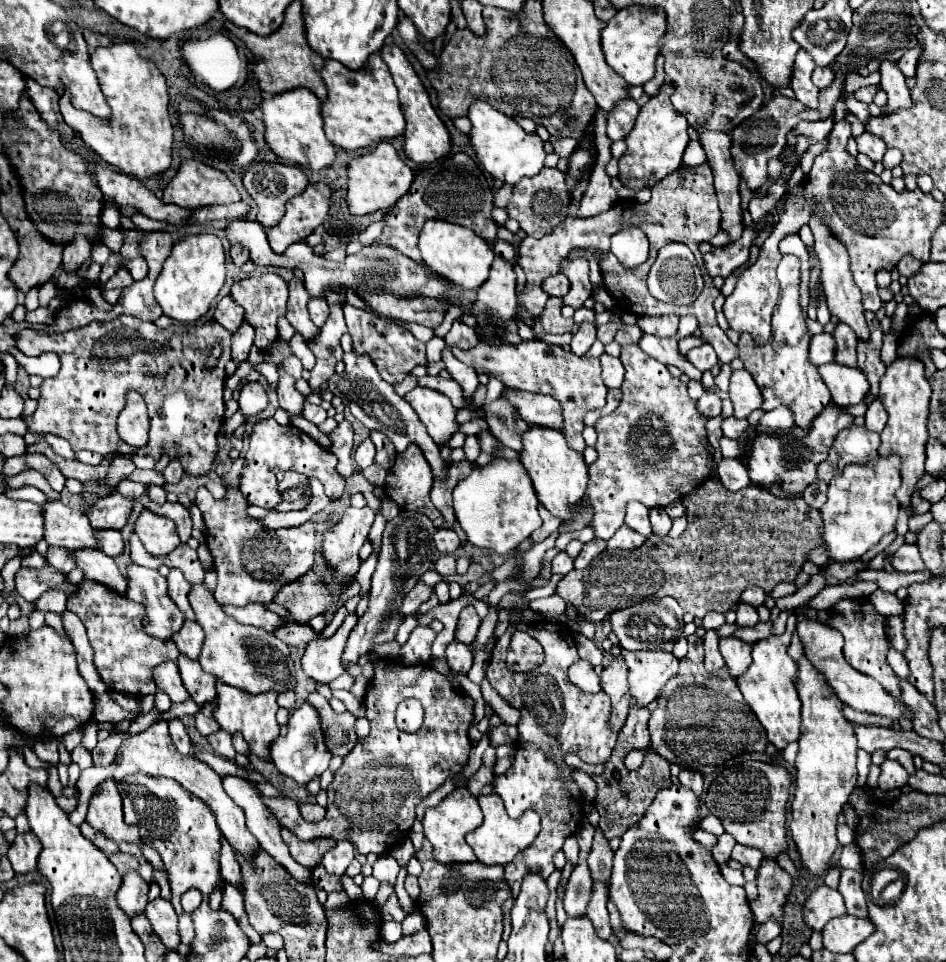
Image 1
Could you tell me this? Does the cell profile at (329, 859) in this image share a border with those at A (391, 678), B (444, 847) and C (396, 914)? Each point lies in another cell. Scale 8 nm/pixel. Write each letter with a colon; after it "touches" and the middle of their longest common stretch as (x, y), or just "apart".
A: touches (350, 843)
B: apart
C: apart

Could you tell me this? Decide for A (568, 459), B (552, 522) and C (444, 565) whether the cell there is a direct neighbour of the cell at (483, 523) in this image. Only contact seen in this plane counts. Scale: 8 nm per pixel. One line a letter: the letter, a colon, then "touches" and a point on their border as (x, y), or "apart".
A: touches (530, 480)
B: touches (541, 521)
C: apart

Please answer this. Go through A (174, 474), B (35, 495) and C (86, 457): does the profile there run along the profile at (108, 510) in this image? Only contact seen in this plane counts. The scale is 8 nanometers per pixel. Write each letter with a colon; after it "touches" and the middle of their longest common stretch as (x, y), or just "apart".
A: apart
B: apart
C: apart

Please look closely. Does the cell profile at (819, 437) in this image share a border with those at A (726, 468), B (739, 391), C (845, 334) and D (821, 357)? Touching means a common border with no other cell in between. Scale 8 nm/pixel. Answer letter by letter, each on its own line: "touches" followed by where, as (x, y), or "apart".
A: touches (748, 473)
B: apart
C: apart
D: apart

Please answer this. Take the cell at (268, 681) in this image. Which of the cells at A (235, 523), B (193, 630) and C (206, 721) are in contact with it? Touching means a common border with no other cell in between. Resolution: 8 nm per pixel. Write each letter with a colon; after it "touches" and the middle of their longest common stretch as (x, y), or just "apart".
A: touches (216, 600)
B: touches (203, 637)
C: apart

